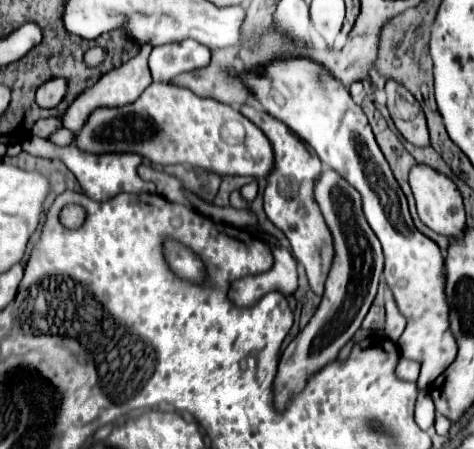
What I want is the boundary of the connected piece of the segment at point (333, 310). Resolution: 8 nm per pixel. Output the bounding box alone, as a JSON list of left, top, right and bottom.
[274,169,384,411]

